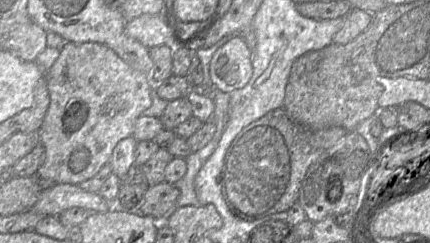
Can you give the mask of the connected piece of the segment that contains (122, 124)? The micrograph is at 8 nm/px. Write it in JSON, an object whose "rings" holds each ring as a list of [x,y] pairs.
{"rings":[[[65,42],[51,68],[45,73],[50,103],[38,131],[45,159],[35,177],[43,185],[79,184],[94,175],[109,162],[115,146],[131,137],[137,119],[152,104],[147,75],[131,68],[112,49],[95,42]]]}

